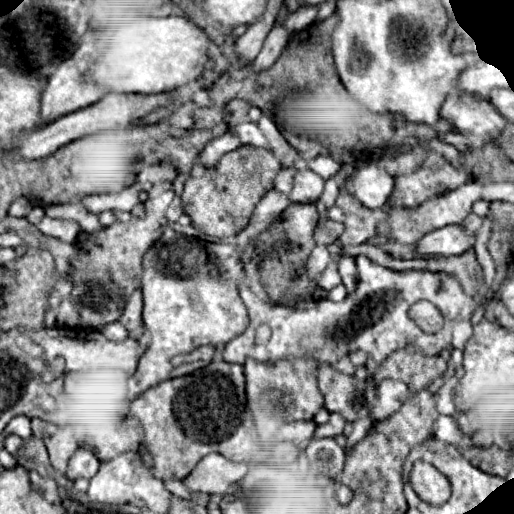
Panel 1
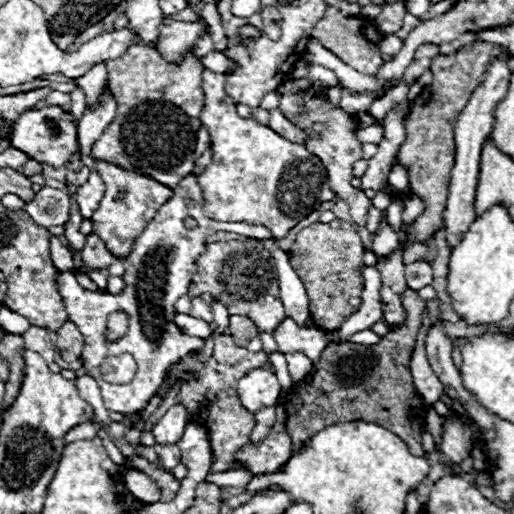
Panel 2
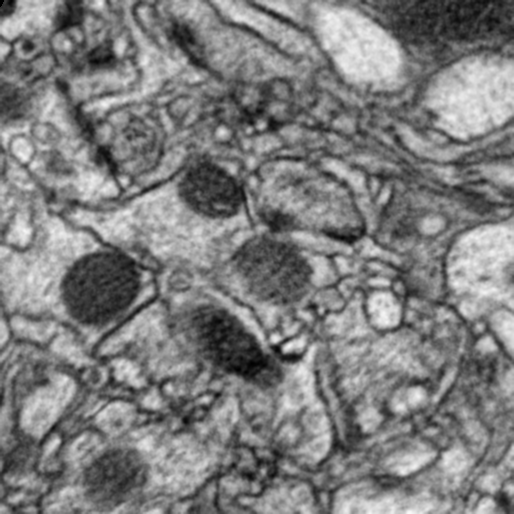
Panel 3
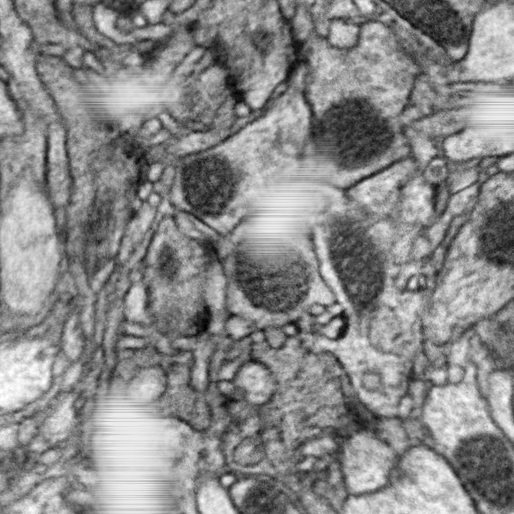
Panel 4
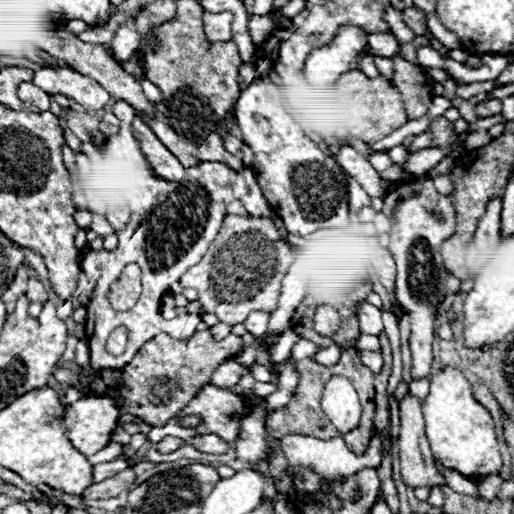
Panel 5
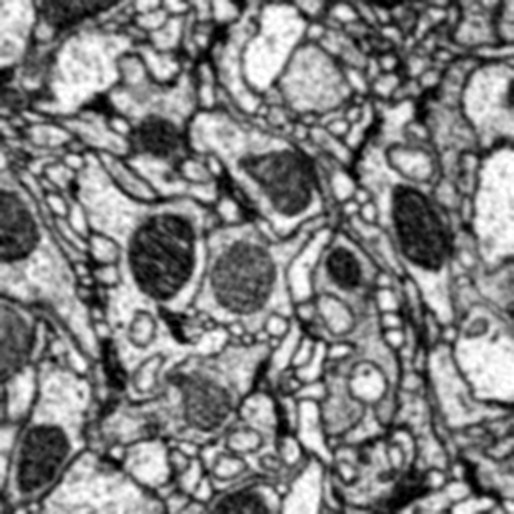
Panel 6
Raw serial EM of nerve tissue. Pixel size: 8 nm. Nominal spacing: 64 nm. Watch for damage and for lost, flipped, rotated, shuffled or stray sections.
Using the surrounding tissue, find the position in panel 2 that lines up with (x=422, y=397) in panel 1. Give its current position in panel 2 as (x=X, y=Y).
(x=51, y=322)

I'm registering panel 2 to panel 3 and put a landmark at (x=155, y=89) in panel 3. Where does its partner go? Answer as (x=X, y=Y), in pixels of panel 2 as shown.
(x=365, y=94)

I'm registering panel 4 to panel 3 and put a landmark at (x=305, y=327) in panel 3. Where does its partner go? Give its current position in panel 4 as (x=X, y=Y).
(x=313, y=327)

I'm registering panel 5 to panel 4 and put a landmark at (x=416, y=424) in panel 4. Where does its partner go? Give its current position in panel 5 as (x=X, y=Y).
(x=66, y=366)

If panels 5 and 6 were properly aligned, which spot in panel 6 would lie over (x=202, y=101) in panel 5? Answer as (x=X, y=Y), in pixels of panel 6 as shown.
(x=166, y=118)

